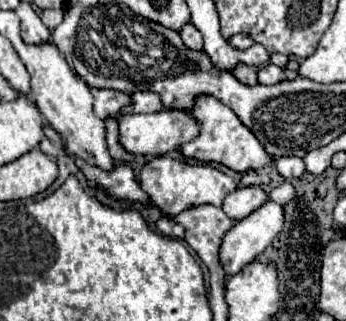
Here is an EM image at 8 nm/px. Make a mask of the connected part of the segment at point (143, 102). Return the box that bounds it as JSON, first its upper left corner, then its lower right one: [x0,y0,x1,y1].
[118,92,162,118]

